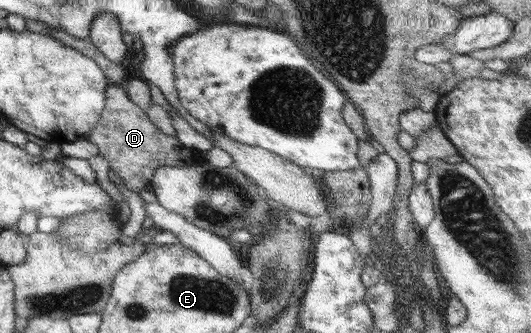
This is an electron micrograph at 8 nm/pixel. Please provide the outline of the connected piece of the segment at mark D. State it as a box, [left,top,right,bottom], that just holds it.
[84,84,205,192]

